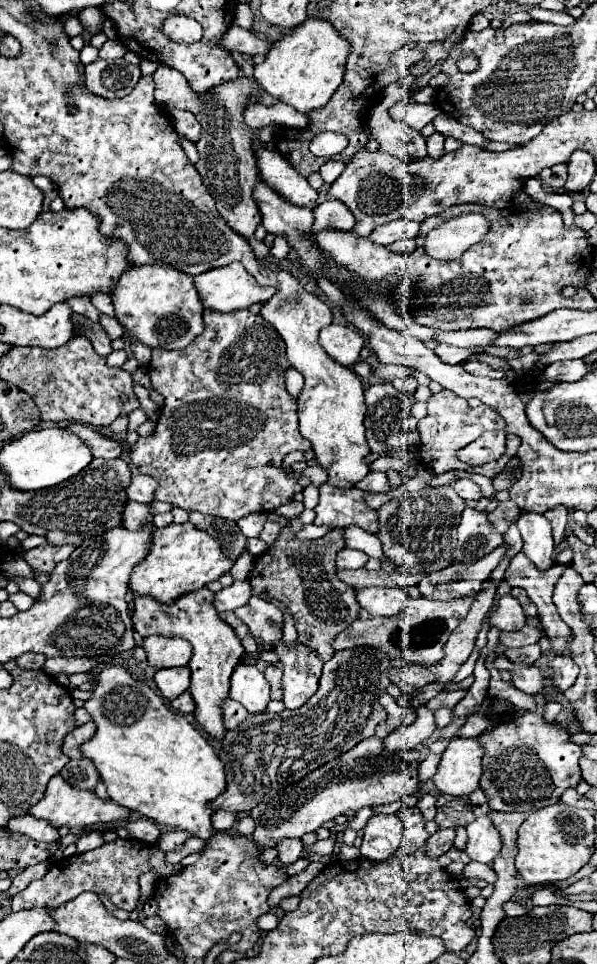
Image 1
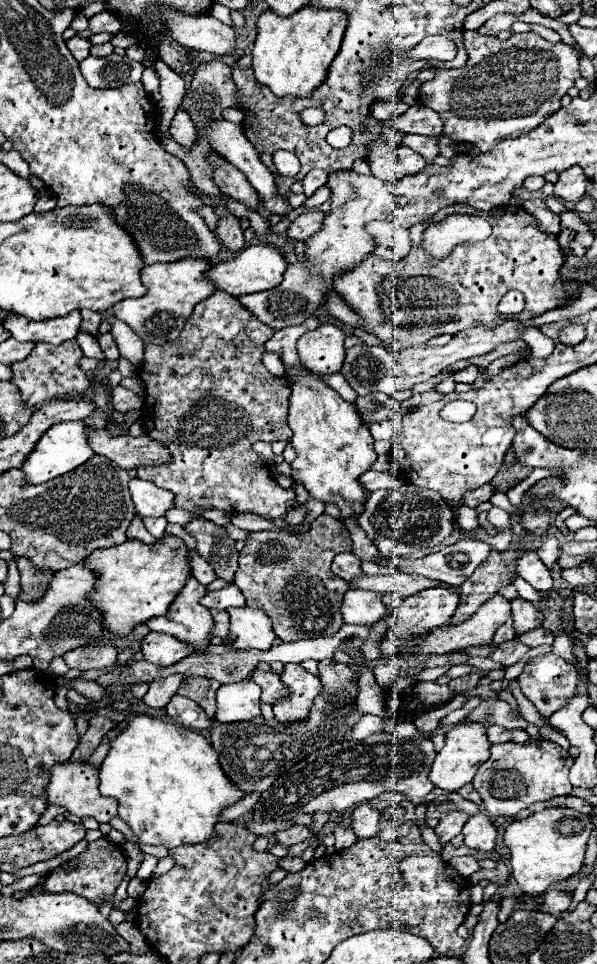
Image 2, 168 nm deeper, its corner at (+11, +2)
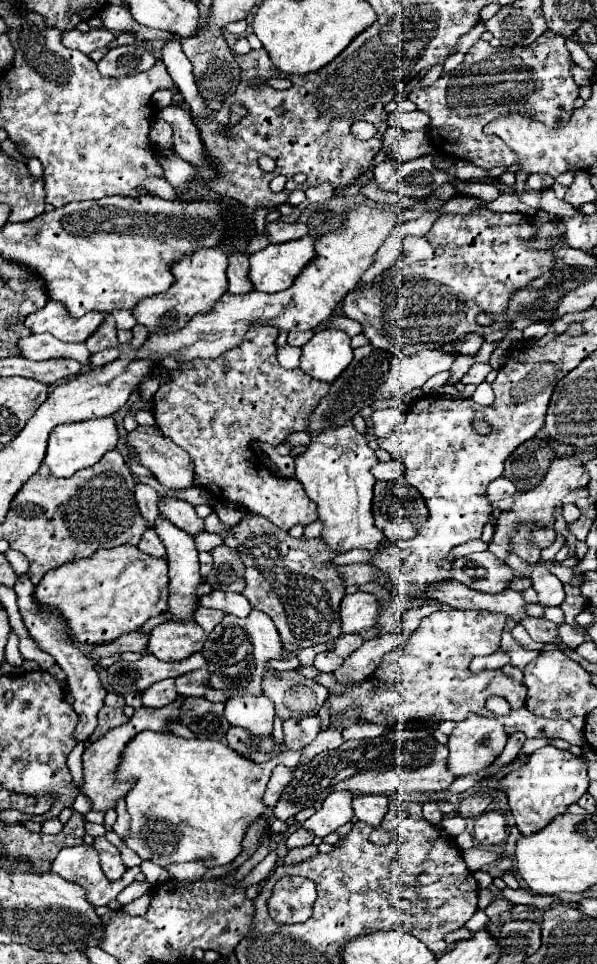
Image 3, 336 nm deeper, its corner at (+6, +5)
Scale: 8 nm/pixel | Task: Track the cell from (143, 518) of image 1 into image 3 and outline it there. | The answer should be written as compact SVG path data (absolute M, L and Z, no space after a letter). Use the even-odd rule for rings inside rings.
M148 529L148 531L144 533L138 549L144 551L144 553L148 553L148 555L152 555L152 557L162 557L162 559L166 559L166 549L164 549L162 541L158 539L158 535L154 533L154 529Z

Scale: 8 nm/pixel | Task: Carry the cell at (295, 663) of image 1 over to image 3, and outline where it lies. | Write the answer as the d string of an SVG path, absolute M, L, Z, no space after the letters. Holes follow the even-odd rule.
M304 717L300 721L286 719L284 721L284 743L290 751L298 751L312 743L320 731L320 719L318 717Z

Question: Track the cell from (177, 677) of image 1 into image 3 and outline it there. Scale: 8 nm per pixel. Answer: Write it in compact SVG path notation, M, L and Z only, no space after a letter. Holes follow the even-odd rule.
M174 679L158 681L156 685L150 685L148 689L144 689L142 693L142 703L146 707L166 707L176 699L178 699L178 693L174 687Z

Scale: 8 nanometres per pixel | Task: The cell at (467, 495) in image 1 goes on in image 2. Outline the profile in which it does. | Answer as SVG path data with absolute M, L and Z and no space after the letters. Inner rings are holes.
M485 484L485 486L477 488L477 490L471 490L471 492L463 494L463 504L465 504L465 506L469 506L469 508L475 508L477 504L481 504L481 502L489 500L493 492L495 492L495 488L493 488L493 486L489 486L489 484Z

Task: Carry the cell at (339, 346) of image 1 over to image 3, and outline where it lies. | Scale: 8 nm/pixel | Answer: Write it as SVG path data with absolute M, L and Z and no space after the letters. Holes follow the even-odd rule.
M324 329L302 347L300 369L324 383L332 383L352 361L350 337L344 331Z

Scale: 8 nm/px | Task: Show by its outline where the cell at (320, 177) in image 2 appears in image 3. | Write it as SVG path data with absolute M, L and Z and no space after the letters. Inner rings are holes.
M324 183L324 185L318 185L314 189L308 189L306 197L310 203L322 203L322 201L328 201L334 197L334 189L330 189L330 185Z

